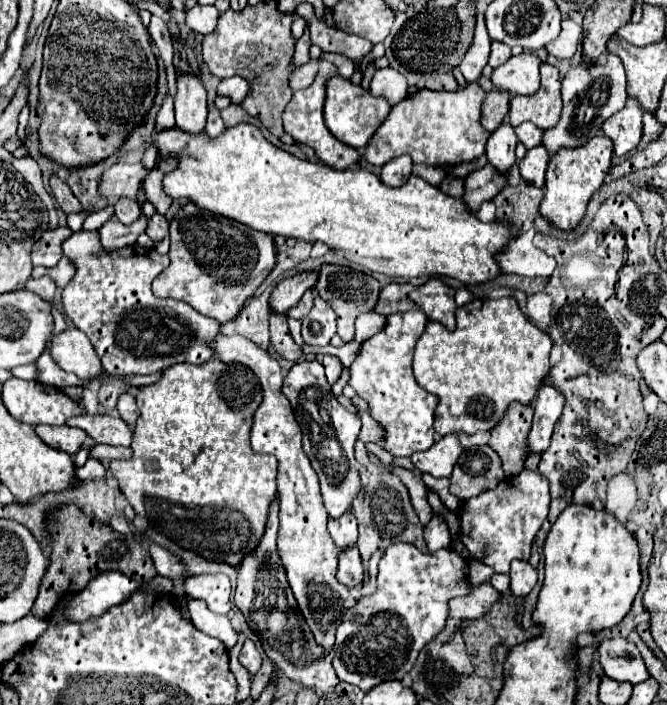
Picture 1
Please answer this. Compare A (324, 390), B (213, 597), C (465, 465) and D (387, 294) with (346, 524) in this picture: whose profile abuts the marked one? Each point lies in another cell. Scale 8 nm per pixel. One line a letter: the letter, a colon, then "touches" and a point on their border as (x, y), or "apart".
A: touches (341, 514)
B: apart
C: apart
D: apart

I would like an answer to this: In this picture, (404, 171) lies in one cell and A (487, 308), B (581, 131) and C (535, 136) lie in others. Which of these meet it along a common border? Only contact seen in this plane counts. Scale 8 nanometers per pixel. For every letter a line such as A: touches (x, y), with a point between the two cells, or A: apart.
A: apart
B: apart
C: apart

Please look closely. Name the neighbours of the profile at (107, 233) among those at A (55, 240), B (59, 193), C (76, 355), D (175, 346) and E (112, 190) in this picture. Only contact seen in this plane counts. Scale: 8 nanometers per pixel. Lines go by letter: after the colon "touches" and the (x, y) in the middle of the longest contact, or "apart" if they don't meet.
A: apart
B: apart
C: apart
D: touches (113, 248)
E: apart

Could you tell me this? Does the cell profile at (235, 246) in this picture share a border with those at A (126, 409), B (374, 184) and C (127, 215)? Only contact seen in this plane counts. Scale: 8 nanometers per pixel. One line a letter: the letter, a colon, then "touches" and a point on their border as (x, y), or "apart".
A: apart
B: touches (230, 218)
C: apart

